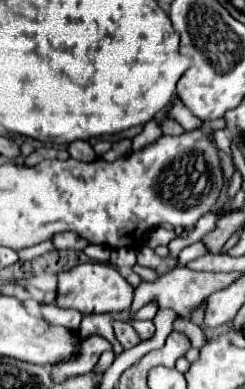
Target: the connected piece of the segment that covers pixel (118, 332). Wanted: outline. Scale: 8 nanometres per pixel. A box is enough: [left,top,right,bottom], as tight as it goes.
[113,322,141,350]

